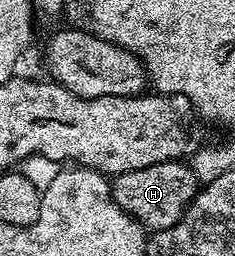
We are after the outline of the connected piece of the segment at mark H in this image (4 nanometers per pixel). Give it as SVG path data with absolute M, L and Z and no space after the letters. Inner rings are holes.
M164 160L143 170L124 172L112 177L113 201L128 216L141 223L150 233L162 232L181 220L192 200L197 197L199 181L192 167L181 160Z

